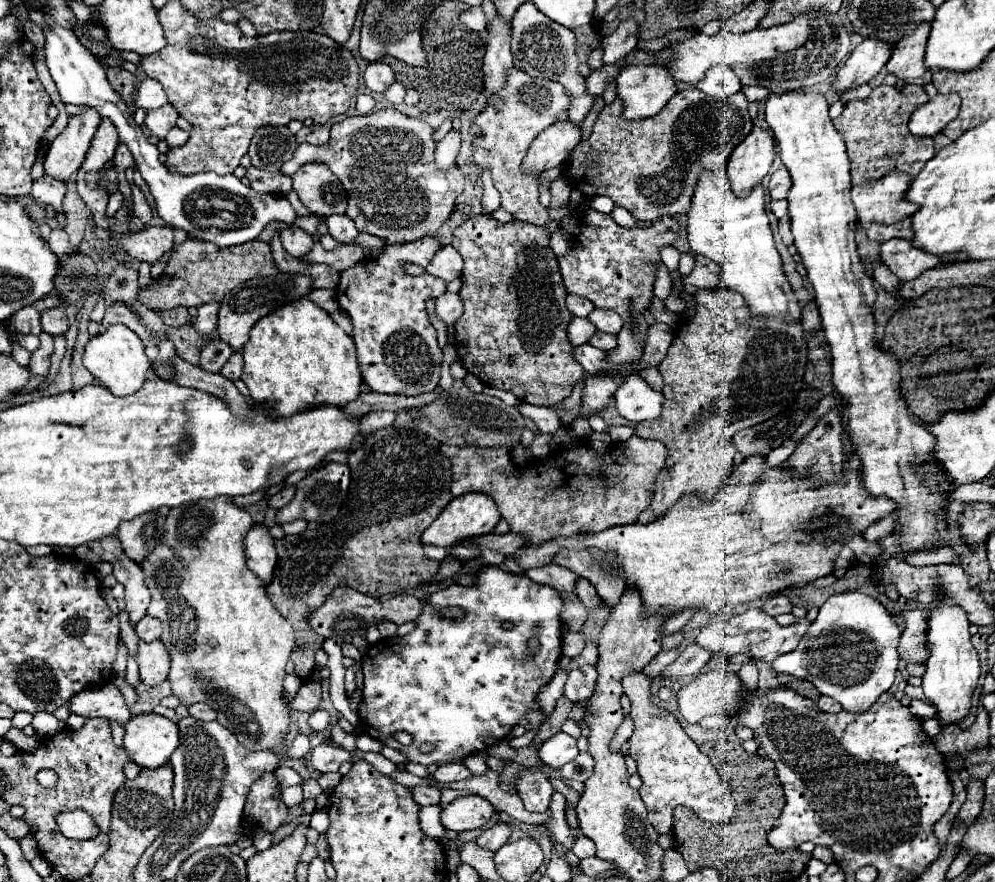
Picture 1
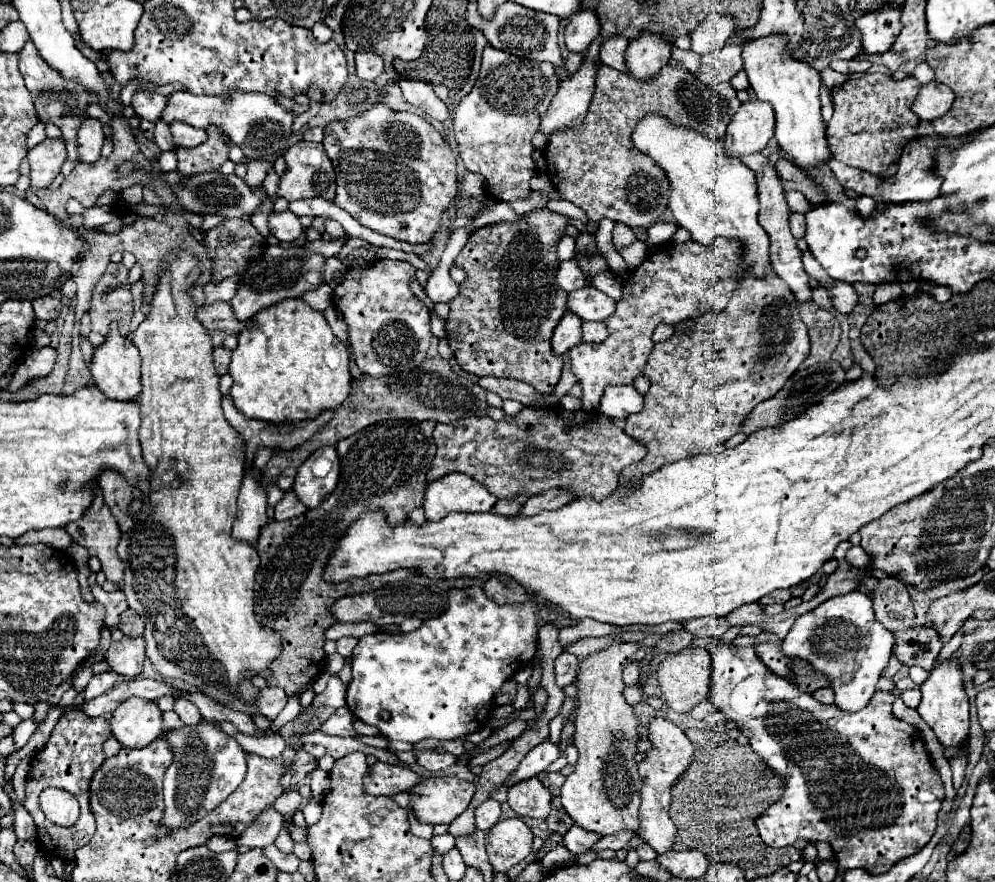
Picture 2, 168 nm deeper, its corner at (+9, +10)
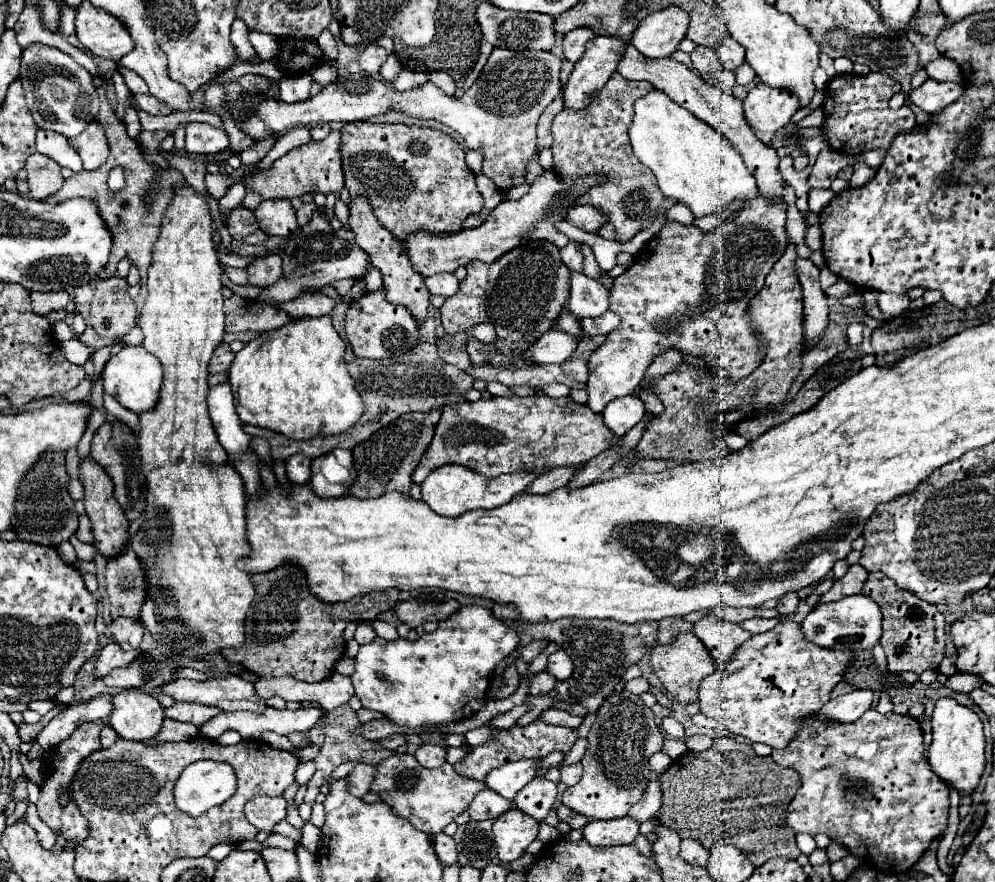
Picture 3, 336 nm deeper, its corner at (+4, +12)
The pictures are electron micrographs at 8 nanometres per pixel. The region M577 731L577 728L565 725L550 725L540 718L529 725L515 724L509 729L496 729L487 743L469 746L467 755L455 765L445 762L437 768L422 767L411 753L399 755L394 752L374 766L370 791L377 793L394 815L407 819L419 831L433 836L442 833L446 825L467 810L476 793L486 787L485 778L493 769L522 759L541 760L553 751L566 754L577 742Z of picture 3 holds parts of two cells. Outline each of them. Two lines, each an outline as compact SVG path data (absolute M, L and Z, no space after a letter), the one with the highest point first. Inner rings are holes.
M537 719L529 725L513 725L509 729L496 729L493 731L489 741L482 745L469 746L469 752L461 761L455 763L453 768L459 775L475 779L477 781L484 781L487 778L487 774L505 765L506 763L512 763L514 761L520 761L522 759L537 759L541 760L546 755L549 755L553 751L561 751L561 753L568 753L571 748L577 742L577 728L567 727L565 725L550 725Z
M394 752L394 755L385 757L374 766L370 791L377 793L394 815L407 819L419 831L433 836L442 833L446 825L453 822L462 811L466 811L476 793L485 787L484 781L459 775L451 763L445 762L437 768L425 768L411 753L399 755Z

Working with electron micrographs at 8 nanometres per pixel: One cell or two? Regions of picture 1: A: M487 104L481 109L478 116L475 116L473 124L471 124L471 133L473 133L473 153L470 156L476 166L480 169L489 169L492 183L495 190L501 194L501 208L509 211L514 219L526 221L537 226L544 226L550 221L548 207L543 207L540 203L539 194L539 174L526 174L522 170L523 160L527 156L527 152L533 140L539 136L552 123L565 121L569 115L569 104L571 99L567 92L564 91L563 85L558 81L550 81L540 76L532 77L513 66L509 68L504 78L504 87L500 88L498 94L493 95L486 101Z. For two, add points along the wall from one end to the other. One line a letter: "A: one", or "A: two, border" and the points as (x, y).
A: one

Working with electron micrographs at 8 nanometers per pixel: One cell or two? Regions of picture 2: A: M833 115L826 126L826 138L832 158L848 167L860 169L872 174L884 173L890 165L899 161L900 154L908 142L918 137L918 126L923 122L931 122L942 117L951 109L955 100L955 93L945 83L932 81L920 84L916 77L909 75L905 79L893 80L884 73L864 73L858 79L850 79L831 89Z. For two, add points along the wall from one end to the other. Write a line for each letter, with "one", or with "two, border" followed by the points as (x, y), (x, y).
A: two, border (921, 84), (910, 108), (921, 121)

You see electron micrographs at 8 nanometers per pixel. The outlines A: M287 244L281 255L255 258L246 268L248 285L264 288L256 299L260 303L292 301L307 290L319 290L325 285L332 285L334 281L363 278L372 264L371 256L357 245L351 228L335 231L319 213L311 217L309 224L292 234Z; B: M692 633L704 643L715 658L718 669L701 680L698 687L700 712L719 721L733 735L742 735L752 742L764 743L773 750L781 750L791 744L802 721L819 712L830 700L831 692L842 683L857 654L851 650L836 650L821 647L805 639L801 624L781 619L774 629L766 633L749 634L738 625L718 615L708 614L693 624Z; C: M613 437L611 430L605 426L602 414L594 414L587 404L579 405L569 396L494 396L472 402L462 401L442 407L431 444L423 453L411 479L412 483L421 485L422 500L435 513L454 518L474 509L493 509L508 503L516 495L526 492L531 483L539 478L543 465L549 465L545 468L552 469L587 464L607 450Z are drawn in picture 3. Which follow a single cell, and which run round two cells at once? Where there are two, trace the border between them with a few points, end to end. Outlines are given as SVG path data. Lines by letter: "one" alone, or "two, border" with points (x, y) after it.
A: two, border (280, 255), (283, 275), (264, 288)
B: two, border (751, 634), (733, 653), (730, 661), (718, 668)
C: two, border (540, 472), (516, 471), (488, 477), (462, 464), (453, 462), (438, 466), (420, 484)

